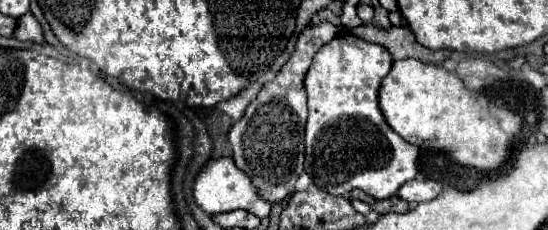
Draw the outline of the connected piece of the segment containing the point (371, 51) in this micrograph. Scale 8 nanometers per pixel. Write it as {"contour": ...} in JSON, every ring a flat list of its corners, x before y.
{"contour":[[352,33,336,35,316,53,304,81,308,93,304,171,320,189,332,195,348,195,352,189,362,189,374,199,388,199,396,195,406,181,412,181,418,175,420,147,404,141,394,129,390,129,378,107,378,87,390,67,392,57,384,47,362,41]]}

